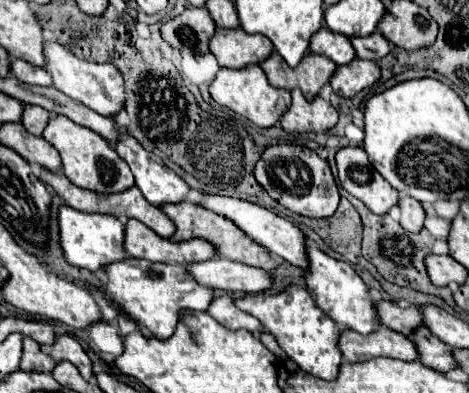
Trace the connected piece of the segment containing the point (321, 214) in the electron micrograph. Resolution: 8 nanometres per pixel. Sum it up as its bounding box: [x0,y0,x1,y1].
[254,144,340,218]

